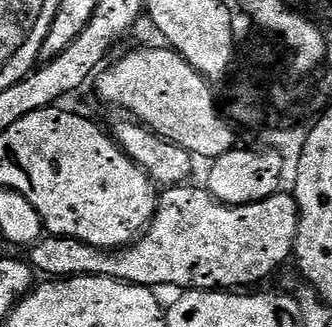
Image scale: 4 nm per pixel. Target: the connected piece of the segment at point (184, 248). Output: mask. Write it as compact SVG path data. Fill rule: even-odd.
M202 185L166 187L158 195L155 214L147 229L130 246L117 250L102 250L76 238L62 238L56 234L44 236L30 247L31 269L48 279L73 278L77 274L96 274L132 282L138 286L179 286L184 290L219 290L220 288L251 288L254 282L267 278L283 261L292 257L299 227L299 205L291 192L280 192L260 202L244 206L227 206L212 198Z

